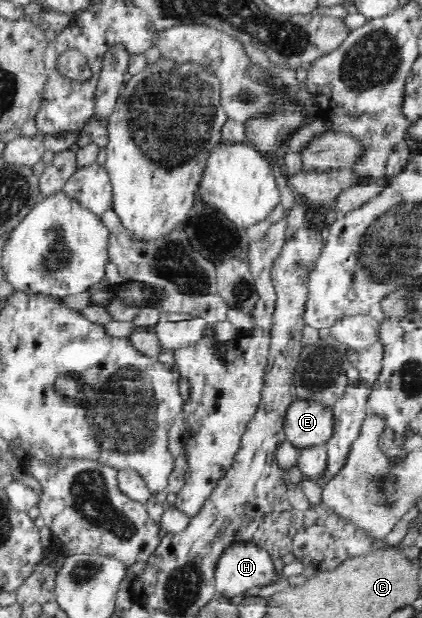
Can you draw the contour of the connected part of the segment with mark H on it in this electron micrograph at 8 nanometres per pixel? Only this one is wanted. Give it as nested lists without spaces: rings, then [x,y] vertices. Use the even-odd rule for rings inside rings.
[[[236,542],[236,546],[228,548],[219,561],[215,573],[215,588],[220,596],[232,599],[244,596],[249,589],[276,587],[281,582],[280,574],[274,568],[274,559],[267,551],[258,548],[254,543]]]

